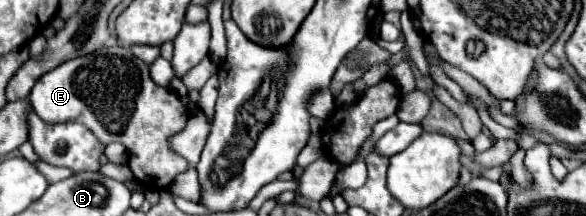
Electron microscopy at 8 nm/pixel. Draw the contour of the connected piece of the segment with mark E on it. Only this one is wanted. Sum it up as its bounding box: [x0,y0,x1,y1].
[28,46,190,190]

